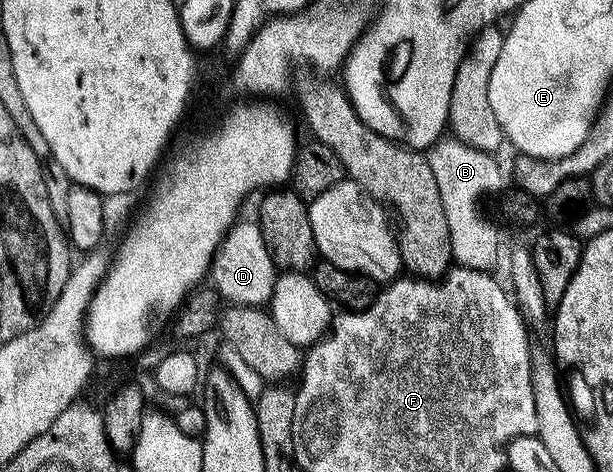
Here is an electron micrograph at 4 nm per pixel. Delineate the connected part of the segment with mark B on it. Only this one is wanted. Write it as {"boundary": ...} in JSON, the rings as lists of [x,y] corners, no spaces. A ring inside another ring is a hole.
{"boundary":[[[453,136],[440,138],[426,152],[426,160],[430,164],[430,168],[436,179],[438,192],[440,192],[440,201],[442,201],[442,208],[444,209],[444,215],[448,223],[453,261],[458,266],[467,267],[472,271],[491,271],[494,268],[492,266],[498,260],[498,254],[500,252],[500,236],[498,230],[482,214],[479,206],[483,192],[486,194],[496,192],[502,186],[502,170],[496,158],[493,153],[471,147]]]}

